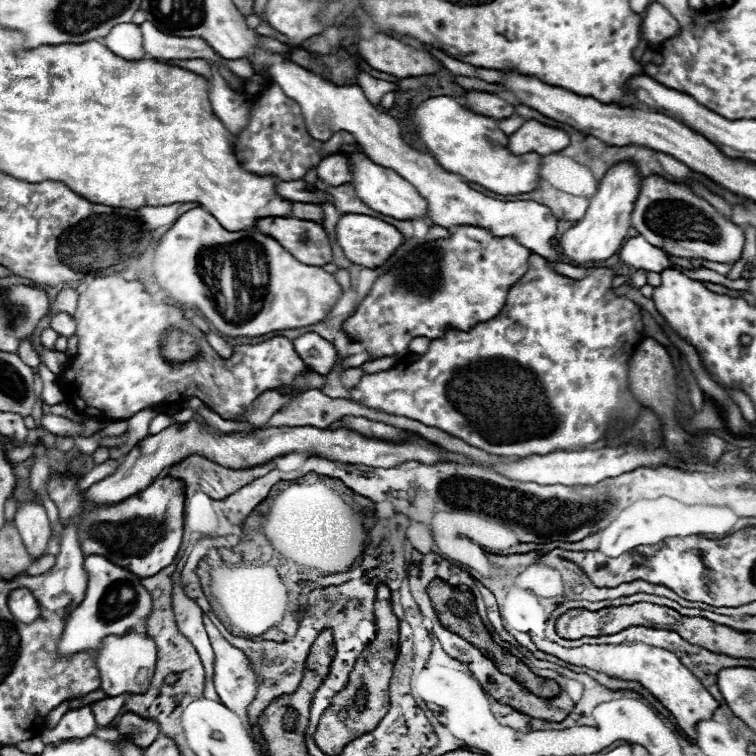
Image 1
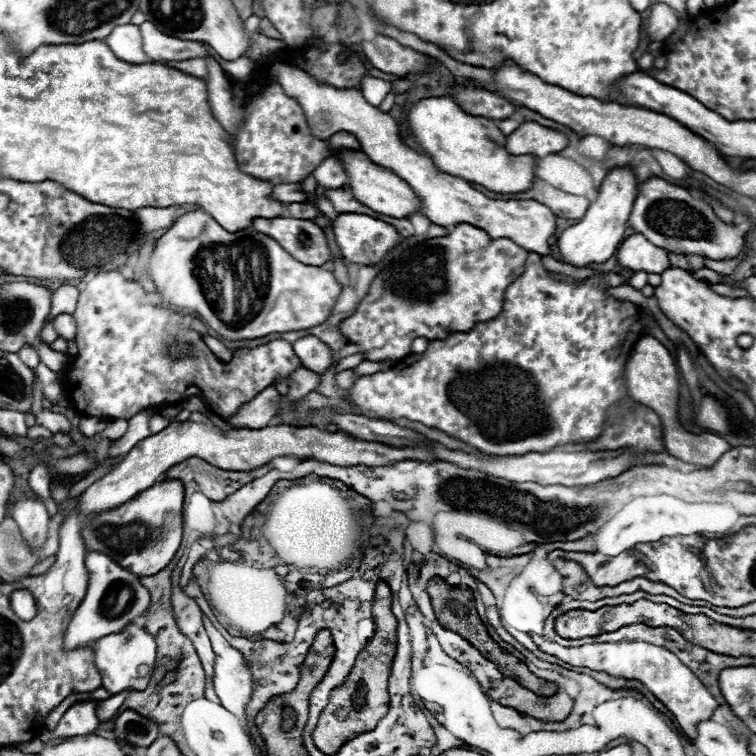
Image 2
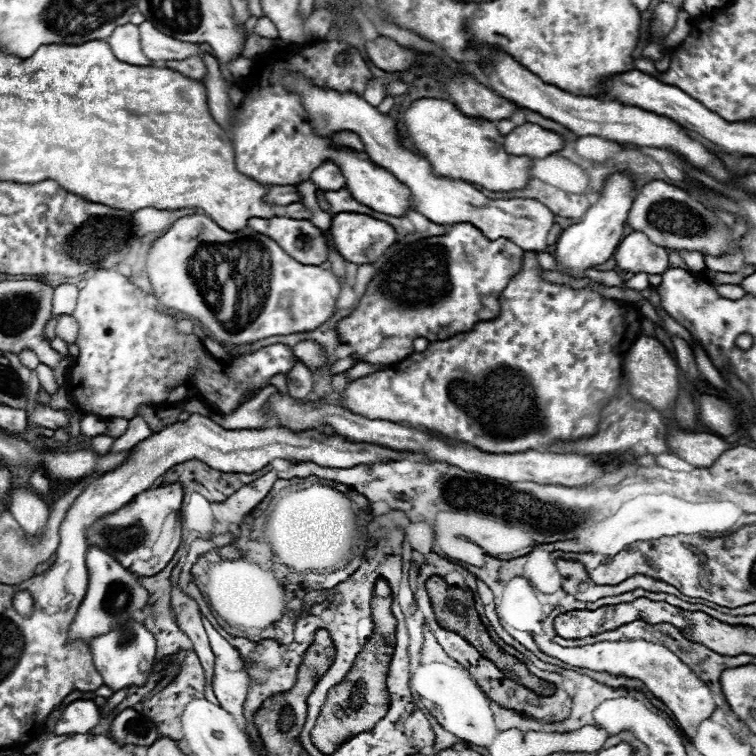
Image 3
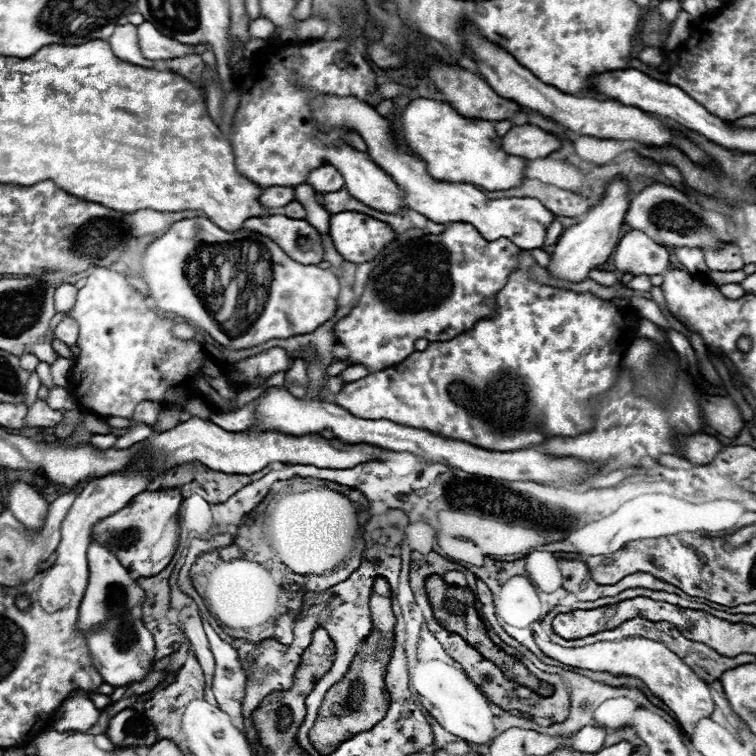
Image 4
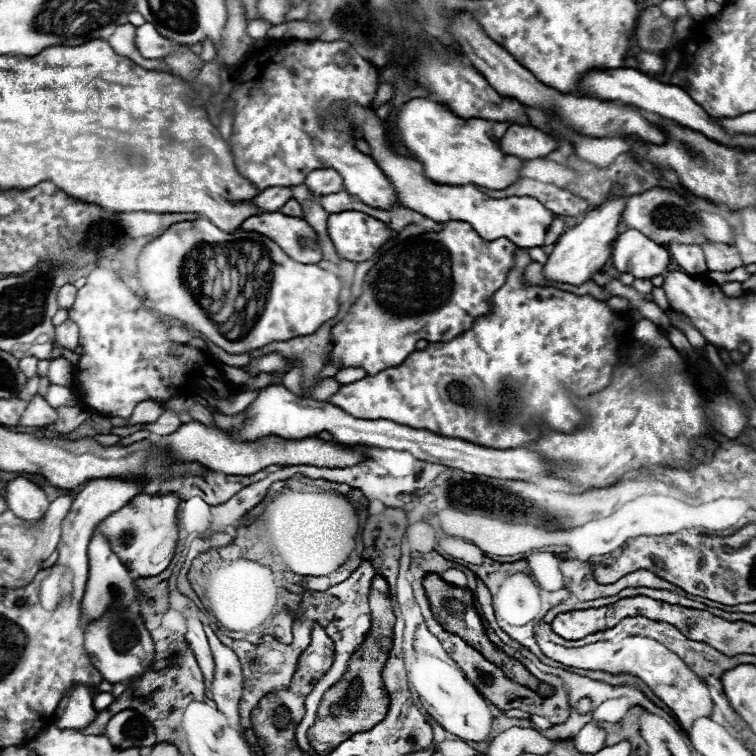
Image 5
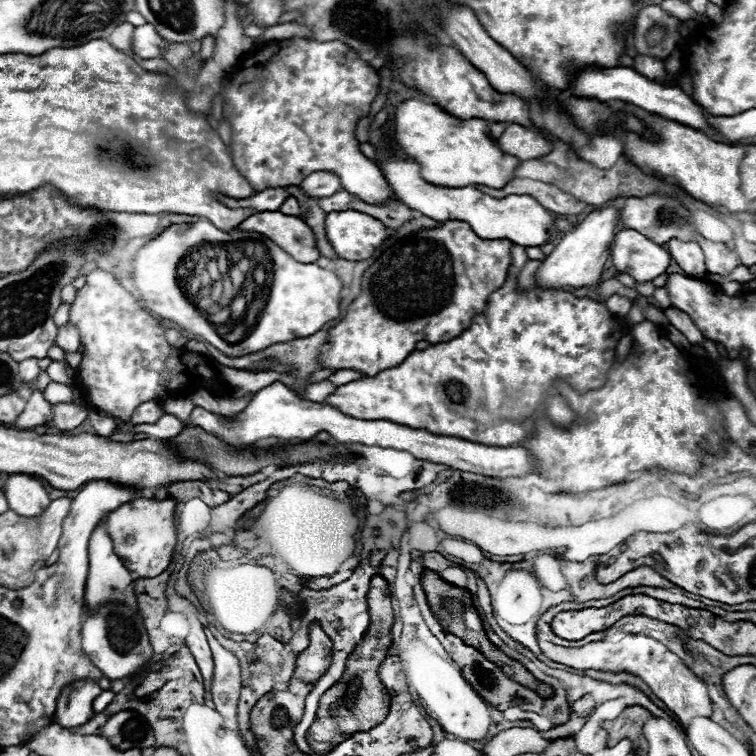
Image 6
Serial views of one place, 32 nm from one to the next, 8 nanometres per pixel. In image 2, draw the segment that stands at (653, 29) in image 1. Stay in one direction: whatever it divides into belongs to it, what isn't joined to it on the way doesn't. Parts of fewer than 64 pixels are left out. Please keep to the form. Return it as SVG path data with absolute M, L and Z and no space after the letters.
M652 4L646 18L646 34L652 42L662 42L678 28L678 18L666 4Z

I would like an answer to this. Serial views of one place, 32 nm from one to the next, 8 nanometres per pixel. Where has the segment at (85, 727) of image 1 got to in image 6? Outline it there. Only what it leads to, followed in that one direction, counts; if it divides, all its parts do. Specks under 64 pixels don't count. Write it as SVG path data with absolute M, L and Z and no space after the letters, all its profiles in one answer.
M80 680L66 686L58 698L54 722L62 728L78 728L86 724L94 716L92 700L100 692L100 686L92 680Z

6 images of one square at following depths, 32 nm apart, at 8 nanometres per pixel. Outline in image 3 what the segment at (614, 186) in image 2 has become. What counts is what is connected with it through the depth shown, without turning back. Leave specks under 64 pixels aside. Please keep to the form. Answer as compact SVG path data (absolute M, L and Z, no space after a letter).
M614 172L608 180L606 186L602 186L600 198L590 206L590 210L584 214L584 218L578 224L572 224L566 228L556 242L554 258L560 266L570 270L570 276L580 278L584 270L592 268L594 264L606 262L618 248L618 244L624 238L624 226L628 212L632 208L634 200L634 182L626 172Z

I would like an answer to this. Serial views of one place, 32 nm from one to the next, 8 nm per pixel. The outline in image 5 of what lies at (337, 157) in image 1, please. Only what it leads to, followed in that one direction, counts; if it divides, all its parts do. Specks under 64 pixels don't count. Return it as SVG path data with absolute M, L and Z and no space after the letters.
M322 168L322 170L314 170L308 174L308 178L304 180L304 184L312 190L312 194L324 196L324 194L332 194L342 190L342 176L336 170L330 168Z

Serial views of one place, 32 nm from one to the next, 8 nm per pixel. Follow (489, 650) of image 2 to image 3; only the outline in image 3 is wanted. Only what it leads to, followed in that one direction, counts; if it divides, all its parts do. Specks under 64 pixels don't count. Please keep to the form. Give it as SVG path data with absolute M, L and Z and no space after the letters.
M432 576L432 578L426 582L426 590L428 590L430 602L432 602L436 620L440 622L442 628L452 630L452 632L460 634L462 638L466 638L484 658L488 658L490 662L494 662L494 664L502 670L502 674L504 674L506 678L510 678L510 680L514 680L514 682L526 686L528 690L536 692L538 696L552 696L552 694L556 692L556 686L554 686L552 682L546 682L546 680L536 678L532 672L528 672L526 664L522 664L518 658L506 654L498 644L492 642L492 638L490 638L488 632L486 632L486 626L482 624L482 620L480 620L480 616L478 616L478 612L476 612L476 608L474 608L474 594L472 594L472 590L468 590L468 588L458 588L458 586L450 586L450 584L446 584L444 578L440 578L440 576Z

